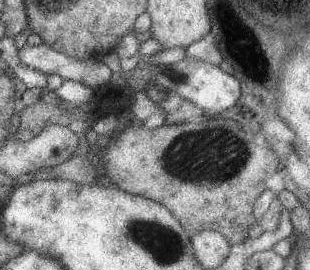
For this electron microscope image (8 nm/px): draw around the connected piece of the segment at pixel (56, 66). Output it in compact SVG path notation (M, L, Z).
M24 44L17 50L18 59L25 67L43 75L57 74L63 81L79 82L95 91L110 80L111 70L94 58L78 60L64 52L58 52L45 44L30 47Z

